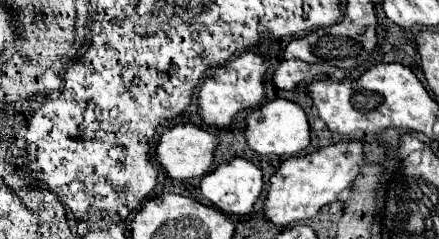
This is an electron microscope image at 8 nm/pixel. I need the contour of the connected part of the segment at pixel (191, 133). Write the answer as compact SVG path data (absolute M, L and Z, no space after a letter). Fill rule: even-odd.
M186 122L186 124L178 124L172 130L166 130L160 136L160 144L156 148L156 158L160 162L160 166L166 170L166 174L174 180L188 180L188 178L202 178L204 174L208 174L212 170L212 162L214 162L214 150L218 146L218 138L208 132L204 126Z

